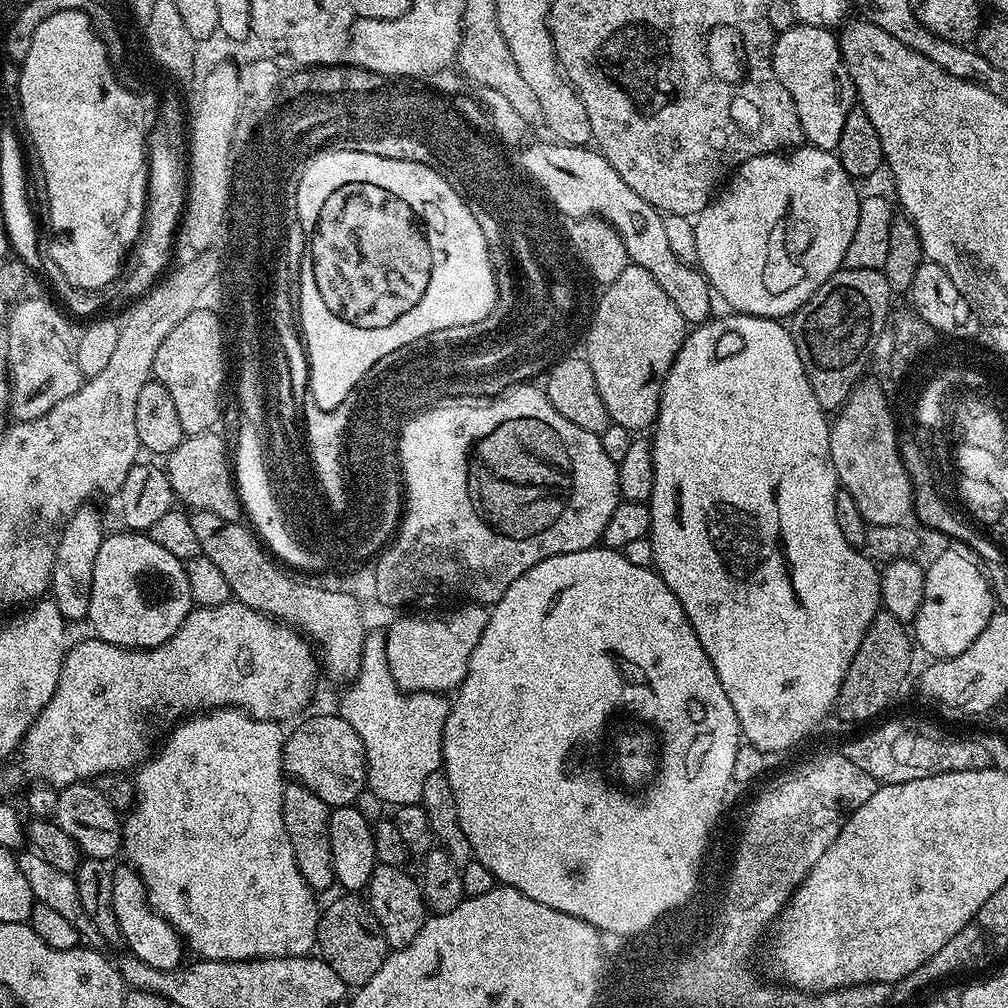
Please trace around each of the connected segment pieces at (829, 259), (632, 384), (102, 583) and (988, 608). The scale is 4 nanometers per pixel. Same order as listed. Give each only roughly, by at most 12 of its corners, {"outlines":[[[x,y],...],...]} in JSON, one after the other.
{"outlines":[[[836,152],[740,165],[694,220],[733,313],[791,317],[844,267]],[[634,263],[594,304],[582,352],[609,421],[640,434],[686,325]],[[105,535],[87,623],[123,648],[165,644],[194,607],[185,561]],[[948,548],[924,568],[919,651],[962,654],[994,611],[985,569]]]}

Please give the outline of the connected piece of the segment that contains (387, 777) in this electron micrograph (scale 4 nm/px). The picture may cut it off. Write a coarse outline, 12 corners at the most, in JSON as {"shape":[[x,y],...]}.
{"shape":[[381,633],[339,715],[362,738],[366,788],[419,804],[444,762],[450,707],[404,692]]}

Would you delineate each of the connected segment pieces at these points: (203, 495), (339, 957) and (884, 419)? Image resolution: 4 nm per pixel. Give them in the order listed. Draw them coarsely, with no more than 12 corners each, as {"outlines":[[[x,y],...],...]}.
{"outlines":[[[219,431],[185,436],[168,453],[173,497],[236,520],[230,444]],[[340,894],[321,911],[316,948],[349,989],[390,951],[367,899]],[[883,390],[830,424],[839,487],[869,525],[905,523],[908,480]]]}

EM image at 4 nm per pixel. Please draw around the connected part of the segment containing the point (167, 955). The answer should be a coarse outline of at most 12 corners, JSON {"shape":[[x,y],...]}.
{"shape":[[116,868],[114,918],[133,956],[181,967],[186,944],[156,913],[140,873]]}

